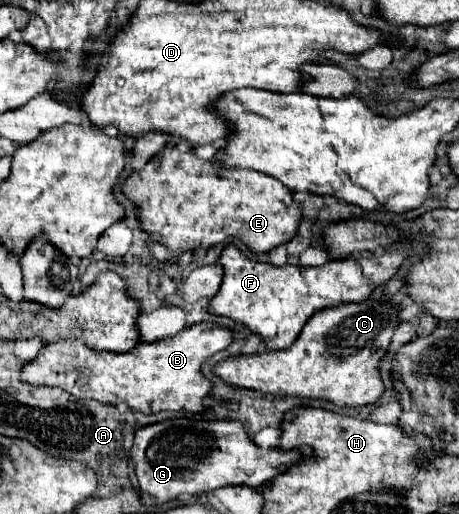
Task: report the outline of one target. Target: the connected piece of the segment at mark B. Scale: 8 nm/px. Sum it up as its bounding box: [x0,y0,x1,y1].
[21,323,233,415]

